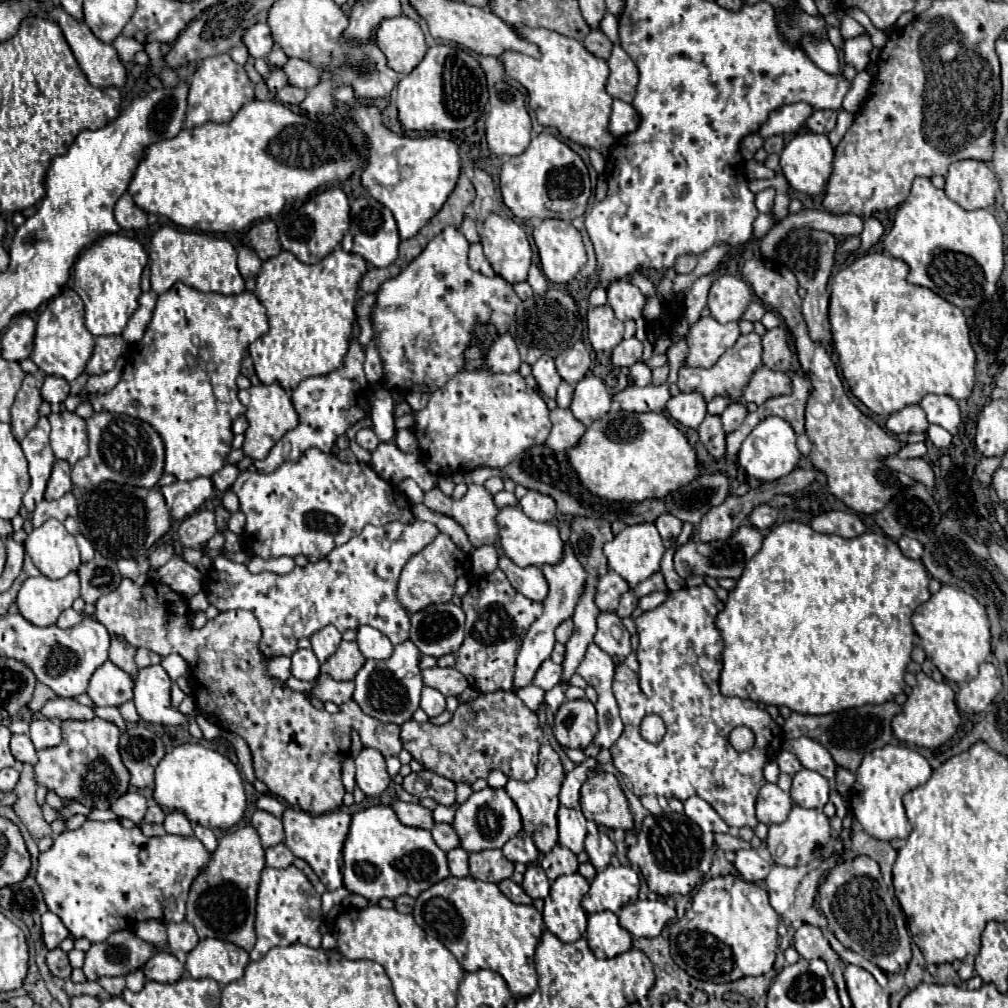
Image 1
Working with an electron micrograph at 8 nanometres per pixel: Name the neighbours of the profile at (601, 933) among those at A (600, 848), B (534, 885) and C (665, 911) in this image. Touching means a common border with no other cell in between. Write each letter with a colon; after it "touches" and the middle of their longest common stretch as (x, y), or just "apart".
A: apart
B: apart
C: touches (624, 928)

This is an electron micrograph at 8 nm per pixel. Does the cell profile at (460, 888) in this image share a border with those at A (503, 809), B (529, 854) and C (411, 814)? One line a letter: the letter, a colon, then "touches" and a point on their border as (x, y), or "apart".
A: apart
B: apart
C: apart

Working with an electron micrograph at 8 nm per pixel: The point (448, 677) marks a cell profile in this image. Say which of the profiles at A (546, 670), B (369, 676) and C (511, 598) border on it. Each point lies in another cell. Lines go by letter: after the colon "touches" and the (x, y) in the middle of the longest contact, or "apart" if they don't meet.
A: apart
B: touches (422, 678)
C: touches (463, 674)

